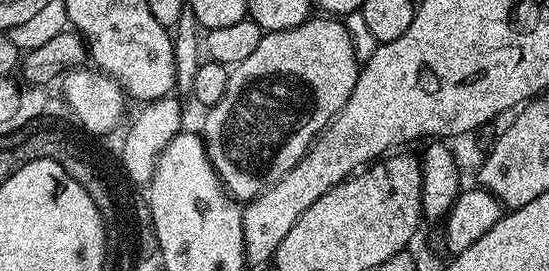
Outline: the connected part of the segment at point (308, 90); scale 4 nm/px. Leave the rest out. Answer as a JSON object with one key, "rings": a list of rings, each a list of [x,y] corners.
{"rings":[[[311,18],[292,30],[265,33],[260,46],[256,46],[256,50],[252,50],[251,56],[244,58],[244,62],[233,65],[230,77],[228,78],[228,90],[224,90],[224,98],[220,98],[220,102],[213,104],[205,113],[206,121],[203,122],[202,128],[200,127],[200,135],[205,143],[206,153],[216,170],[216,174],[220,178],[222,187],[239,202],[254,200],[260,193],[266,192],[276,182],[280,182],[280,178],[284,178],[284,174],[288,174],[288,170],[292,170],[292,166],[296,166],[296,162],[300,162],[300,158],[306,156],[311,144],[314,143],[315,136],[342,111],[342,107],[348,102],[348,98],[356,86],[356,78],[360,71],[360,61],[358,55],[354,53],[354,43],[350,37],[350,31],[341,19],[322,19],[326,20]]]}

